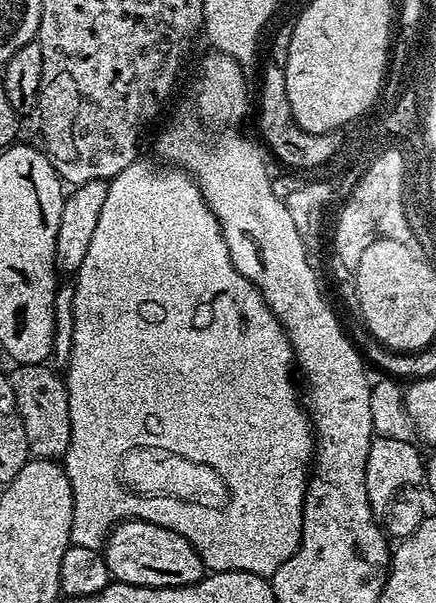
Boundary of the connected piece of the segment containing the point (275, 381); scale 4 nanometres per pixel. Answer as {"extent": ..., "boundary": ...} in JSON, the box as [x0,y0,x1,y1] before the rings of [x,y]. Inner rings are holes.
{"extent":[64,161,316,577],"boundary":[[[136,161],[128,165],[128,169],[109,180],[108,197],[104,199],[100,222],[96,225],[96,233],[92,233],[88,254],[84,256],[84,261],[80,261],[76,276],[72,353],[70,362],[64,367],[68,413],[72,421],[72,437],[64,456],[66,476],[74,494],[70,541],[76,547],[99,549],[100,541],[109,535],[111,527],[124,519],[143,519],[152,525],[172,529],[180,533],[180,537],[188,537],[203,564],[208,565],[211,572],[243,571],[273,577],[276,569],[280,569],[280,565],[284,565],[284,561],[288,561],[288,557],[296,553],[302,540],[302,506],[306,496],[308,468],[312,463],[316,442],[312,434],[311,416],[300,398],[299,388],[298,391],[294,388],[294,350],[290,347],[290,338],[286,336],[278,318],[268,309],[258,287],[252,285],[248,277],[241,275],[236,265],[232,265],[232,257],[228,253],[228,245],[222,236],[218,218],[214,216],[212,209],[208,209],[194,180],[177,166],[157,167],[154,163],[142,162]],[[158,467],[170,467],[170,475],[178,471],[178,479],[162,483],[162,479],[158,479]],[[186,467],[190,467],[190,475],[198,475],[198,471],[215,471],[217,467],[222,467],[233,494],[233,500],[224,512],[203,509],[198,507],[198,503],[190,503],[190,499],[186,499],[186,495],[190,495],[190,491],[182,487],[182,483],[190,483]]]}

